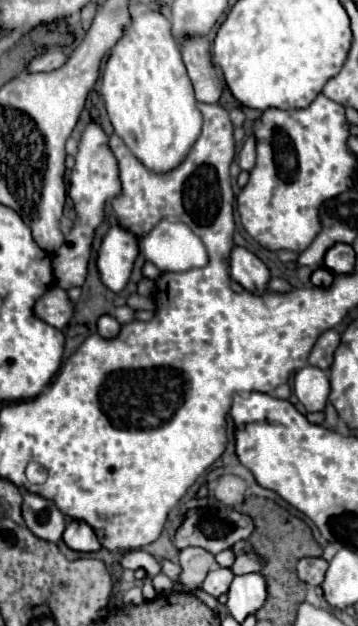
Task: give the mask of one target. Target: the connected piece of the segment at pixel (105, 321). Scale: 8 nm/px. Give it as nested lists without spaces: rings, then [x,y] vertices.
[[[101,316],[99,318],[99,322],[97,322],[97,328],[99,328],[99,334],[103,336],[103,338],[113,338],[113,336],[117,336],[119,334],[119,328],[121,328],[121,324],[113,318],[113,316]]]

